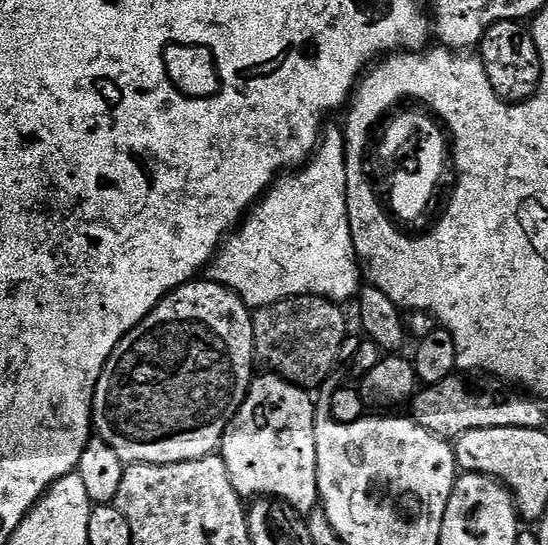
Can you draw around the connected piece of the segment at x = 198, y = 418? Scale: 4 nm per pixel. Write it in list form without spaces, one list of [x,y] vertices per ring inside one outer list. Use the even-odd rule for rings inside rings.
[[[194,279],[165,296],[143,320],[132,329],[115,347],[115,351],[107,359],[103,371],[99,375],[99,383],[93,389],[93,428],[96,436],[102,437],[109,444],[111,451],[119,455],[126,465],[151,463],[166,465],[167,463],[187,463],[191,459],[203,459],[214,456],[221,448],[221,441],[228,425],[235,419],[241,404],[248,395],[250,382],[255,377],[255,354],[253,352],[253,313],[248,305],[217,281]]]

